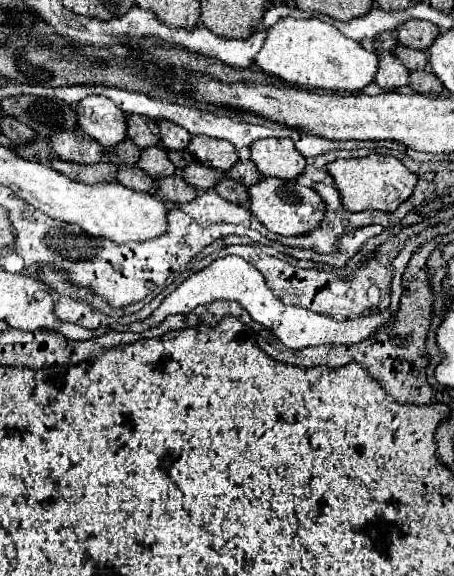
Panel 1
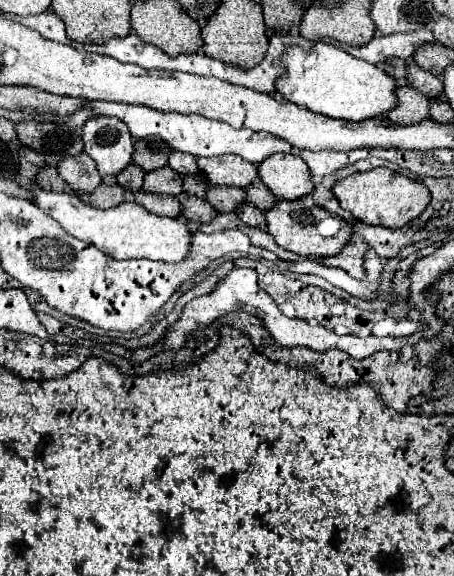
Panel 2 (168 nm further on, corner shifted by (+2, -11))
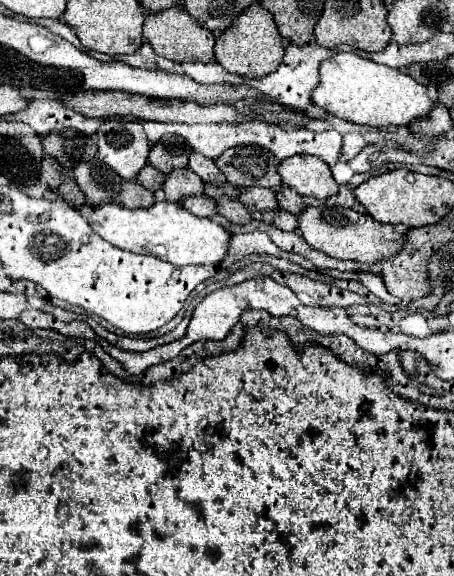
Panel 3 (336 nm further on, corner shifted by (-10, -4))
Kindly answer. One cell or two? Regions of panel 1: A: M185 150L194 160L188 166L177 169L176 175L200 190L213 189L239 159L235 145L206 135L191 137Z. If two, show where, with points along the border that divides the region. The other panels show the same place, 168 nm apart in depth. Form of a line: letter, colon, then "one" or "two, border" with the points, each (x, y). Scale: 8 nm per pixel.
A: two, border (194, 160), (210, 167), (225, 173)

